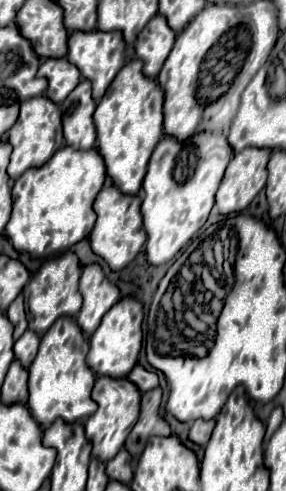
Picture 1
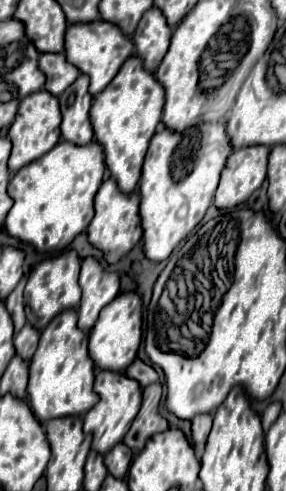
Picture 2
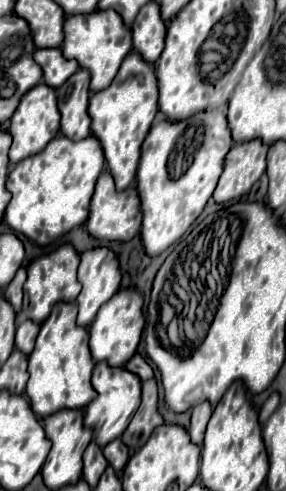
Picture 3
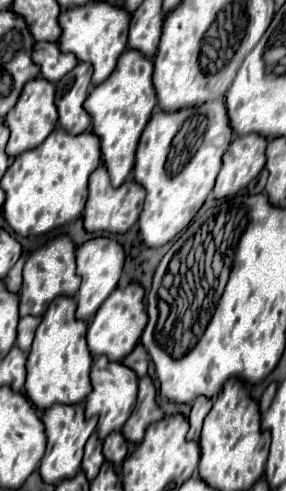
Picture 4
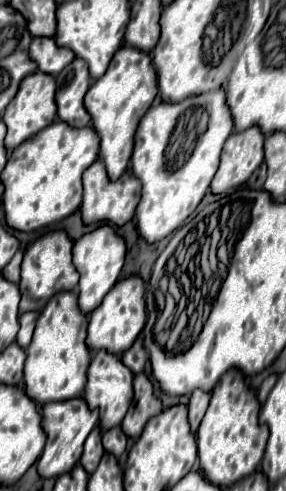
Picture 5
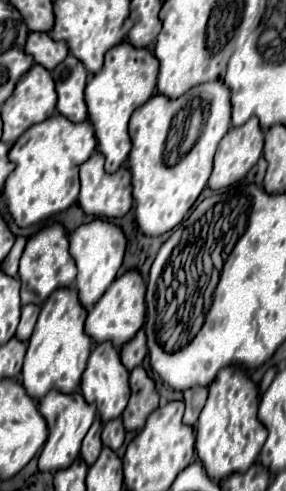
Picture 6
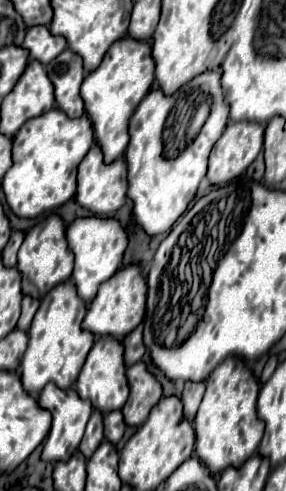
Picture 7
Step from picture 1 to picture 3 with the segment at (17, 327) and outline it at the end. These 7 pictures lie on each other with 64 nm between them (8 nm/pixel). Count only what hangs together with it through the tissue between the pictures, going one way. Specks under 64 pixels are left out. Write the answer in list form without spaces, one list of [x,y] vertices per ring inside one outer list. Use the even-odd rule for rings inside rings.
[[[20,268],[16,278],[12,280],[12,284],[4,290],[4,296],[12,304],[16,314],[20,314],[20,310],[22,310],[22,284],[24,284],[24,280],[26,280],[26,270]]]

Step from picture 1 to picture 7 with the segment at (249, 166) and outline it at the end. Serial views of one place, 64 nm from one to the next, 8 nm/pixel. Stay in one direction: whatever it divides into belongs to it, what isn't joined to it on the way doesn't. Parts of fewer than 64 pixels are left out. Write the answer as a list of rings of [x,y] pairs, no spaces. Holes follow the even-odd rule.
[[[228,122],[222,138],[214,144],[208,166],[208,180],[224,186],[242,176],[262,150],[264,126],[256,122]]]

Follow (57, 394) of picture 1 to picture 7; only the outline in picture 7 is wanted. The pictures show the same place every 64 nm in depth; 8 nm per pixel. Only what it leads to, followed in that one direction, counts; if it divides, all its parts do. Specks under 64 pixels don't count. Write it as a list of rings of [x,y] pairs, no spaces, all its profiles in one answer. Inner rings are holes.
[[[70,280],[58,284],[42,298],[32,328],[28,332],[30,340],[20,366],[20,378],[28,394],[40,394],[48,382],[54,382],[58,388],[64,390],[68,390],[76,382],[76,376],[80,374],[80,368],[84,366],[84,360],[94,344],[94,336],[82,330],[84,316],[86,304],[78,298],[76,286]]]

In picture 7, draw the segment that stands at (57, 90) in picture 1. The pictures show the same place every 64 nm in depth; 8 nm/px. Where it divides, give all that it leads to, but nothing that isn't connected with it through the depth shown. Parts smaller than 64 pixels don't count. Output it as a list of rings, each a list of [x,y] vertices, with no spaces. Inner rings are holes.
[[[32,26],[26,32],[24,48],[34,60],[48,64],[66,48],[66,40],[62,36],[52,36],[46,26]]]

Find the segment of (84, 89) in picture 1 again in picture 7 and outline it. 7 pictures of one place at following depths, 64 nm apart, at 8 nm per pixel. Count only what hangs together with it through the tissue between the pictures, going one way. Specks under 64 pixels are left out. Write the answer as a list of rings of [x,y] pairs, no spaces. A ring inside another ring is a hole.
[[[64,50],[54,62],[46,66],[46,70],[56,90],[56,106],[70,118],[80,118],[84,114],[84,102],[80,98],[84,66],[80,56],[72,50]]]

